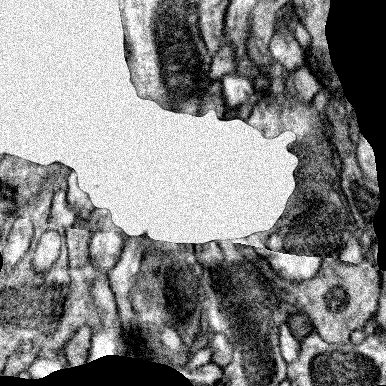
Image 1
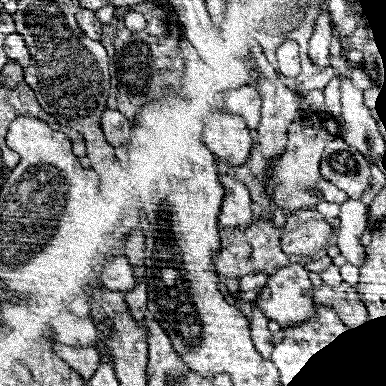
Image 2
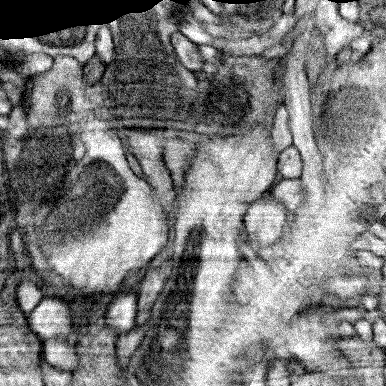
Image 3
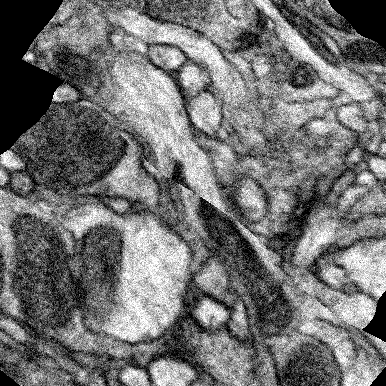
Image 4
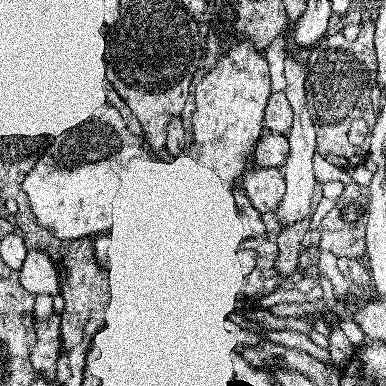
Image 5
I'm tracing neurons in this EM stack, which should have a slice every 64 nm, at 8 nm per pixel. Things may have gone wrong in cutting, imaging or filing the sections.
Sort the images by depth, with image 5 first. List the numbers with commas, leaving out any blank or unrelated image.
5, 4, 3, 2, 1

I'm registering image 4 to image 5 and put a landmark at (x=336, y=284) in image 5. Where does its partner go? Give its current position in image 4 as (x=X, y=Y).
(x=340, y=132)

